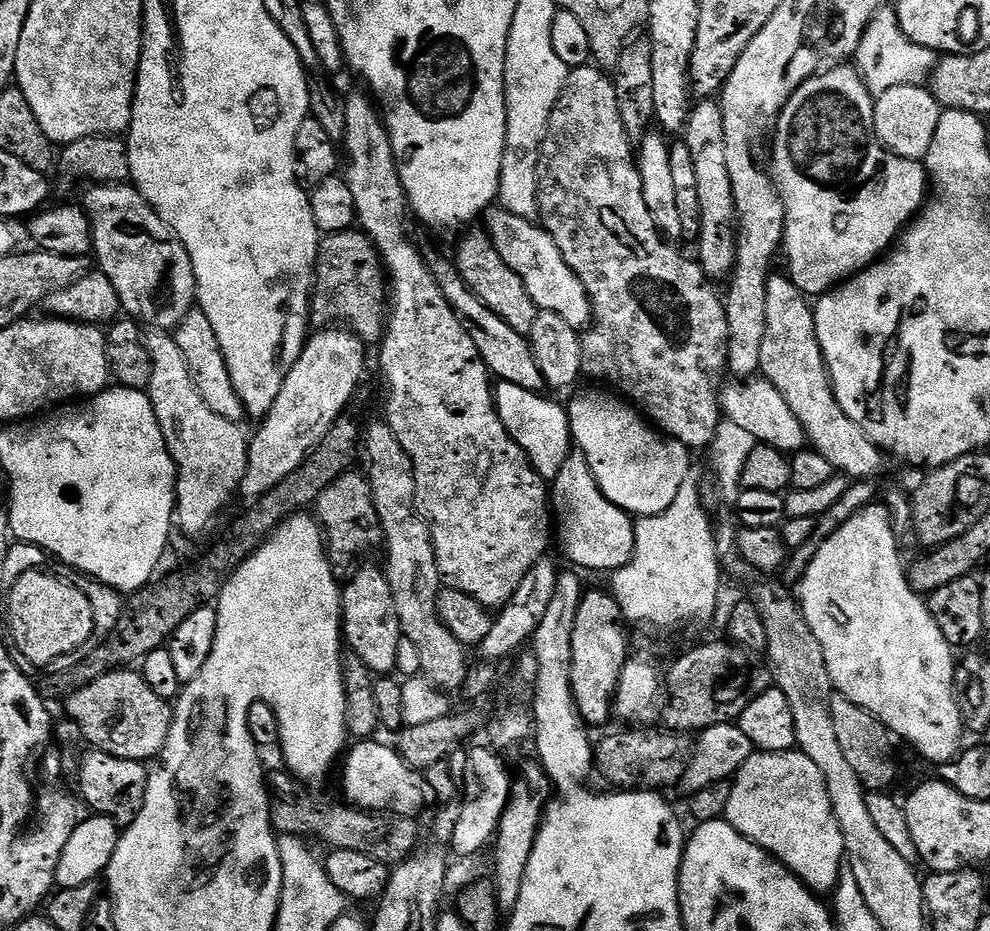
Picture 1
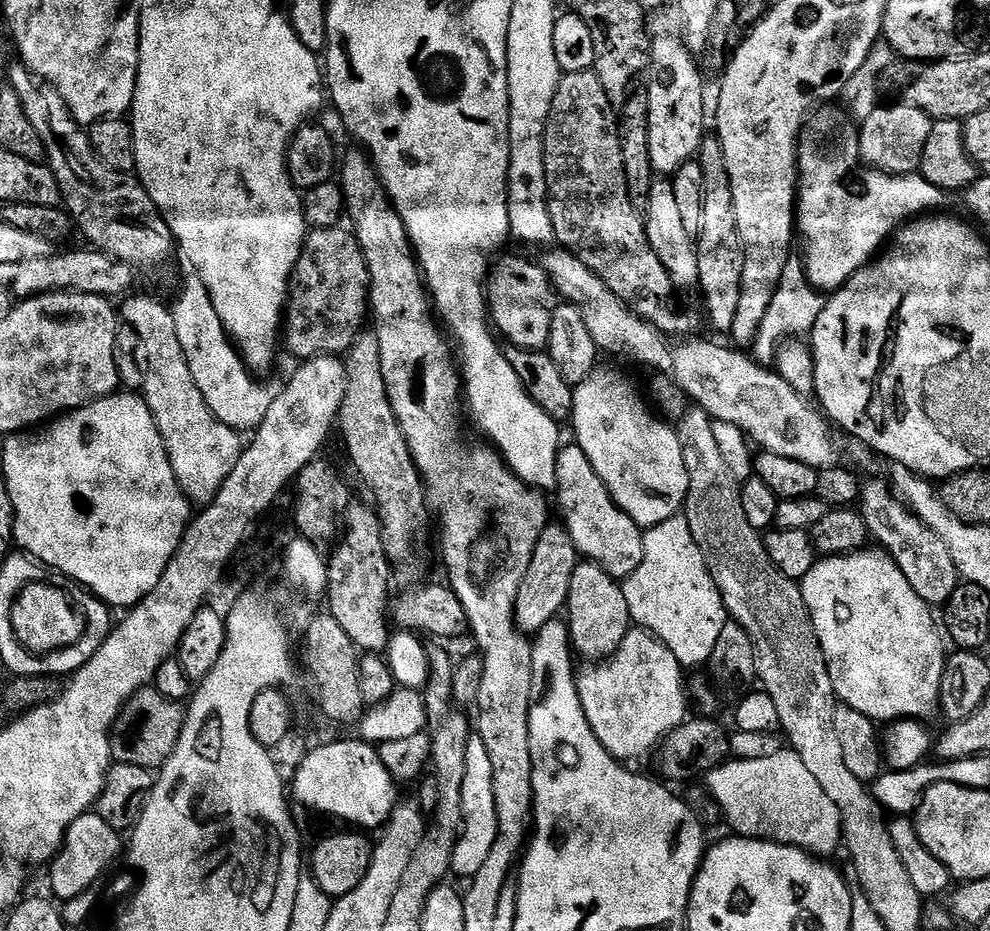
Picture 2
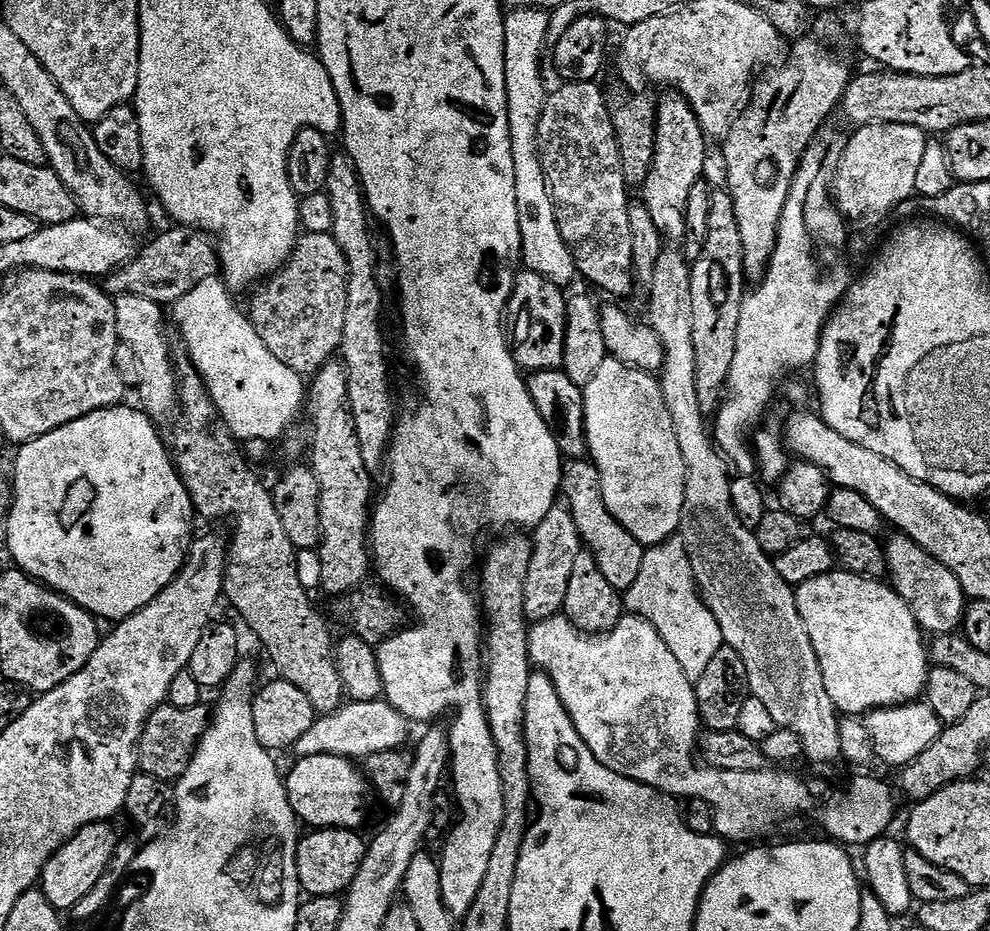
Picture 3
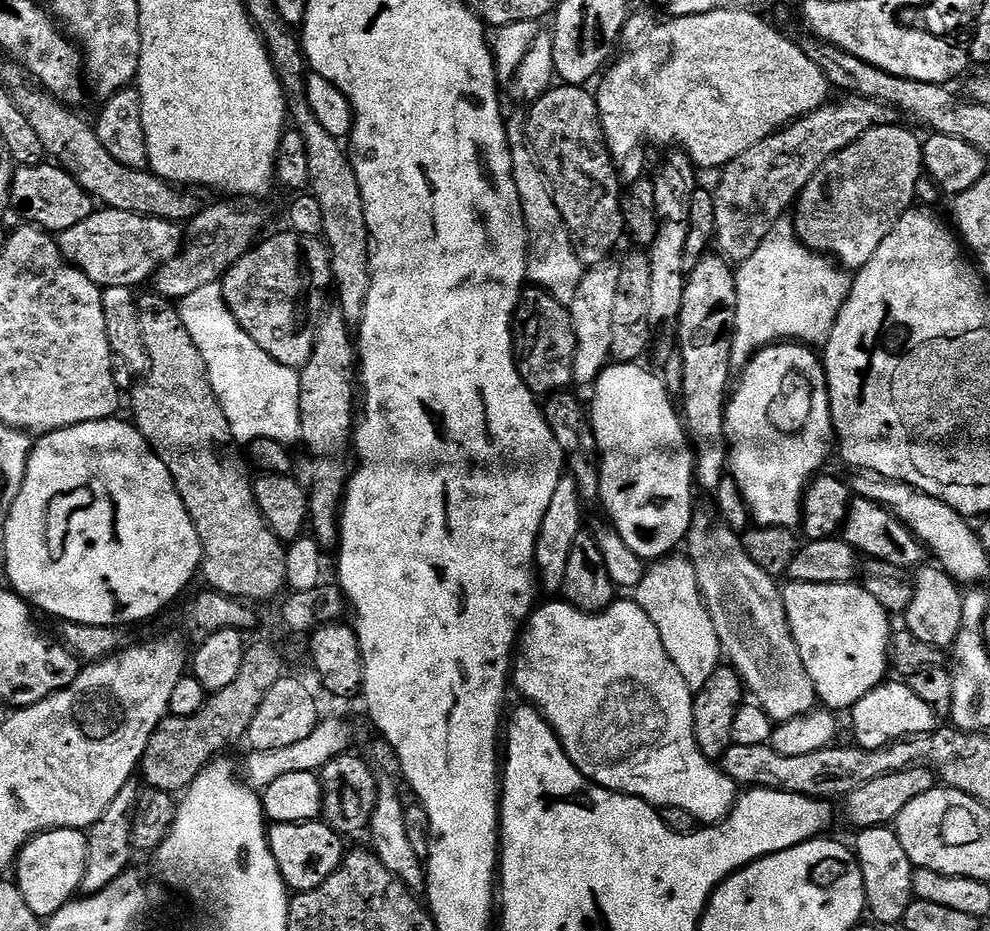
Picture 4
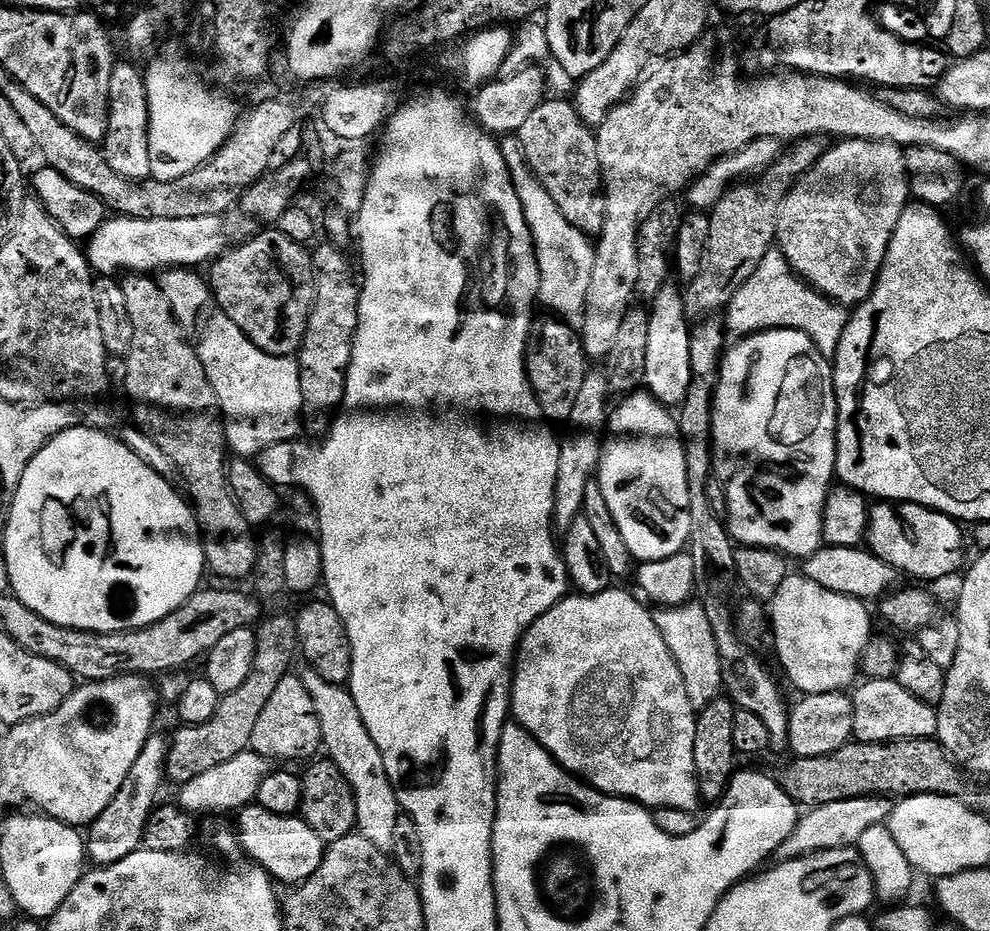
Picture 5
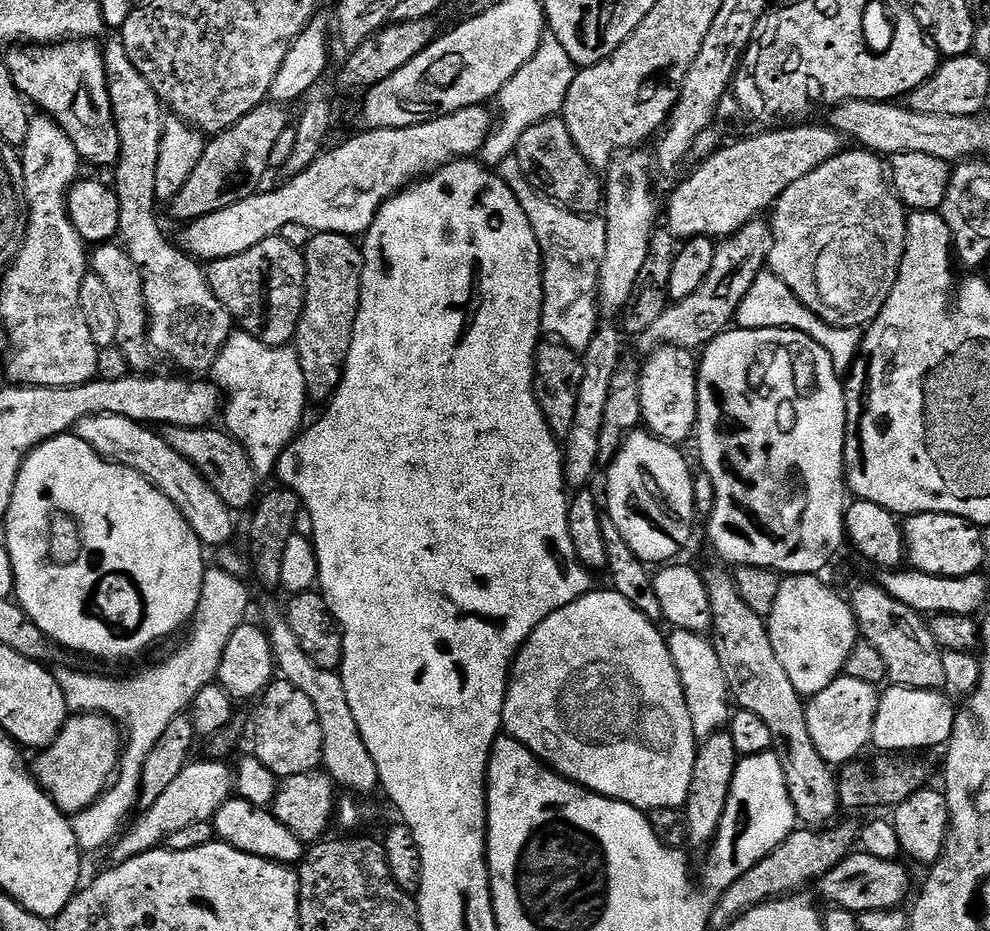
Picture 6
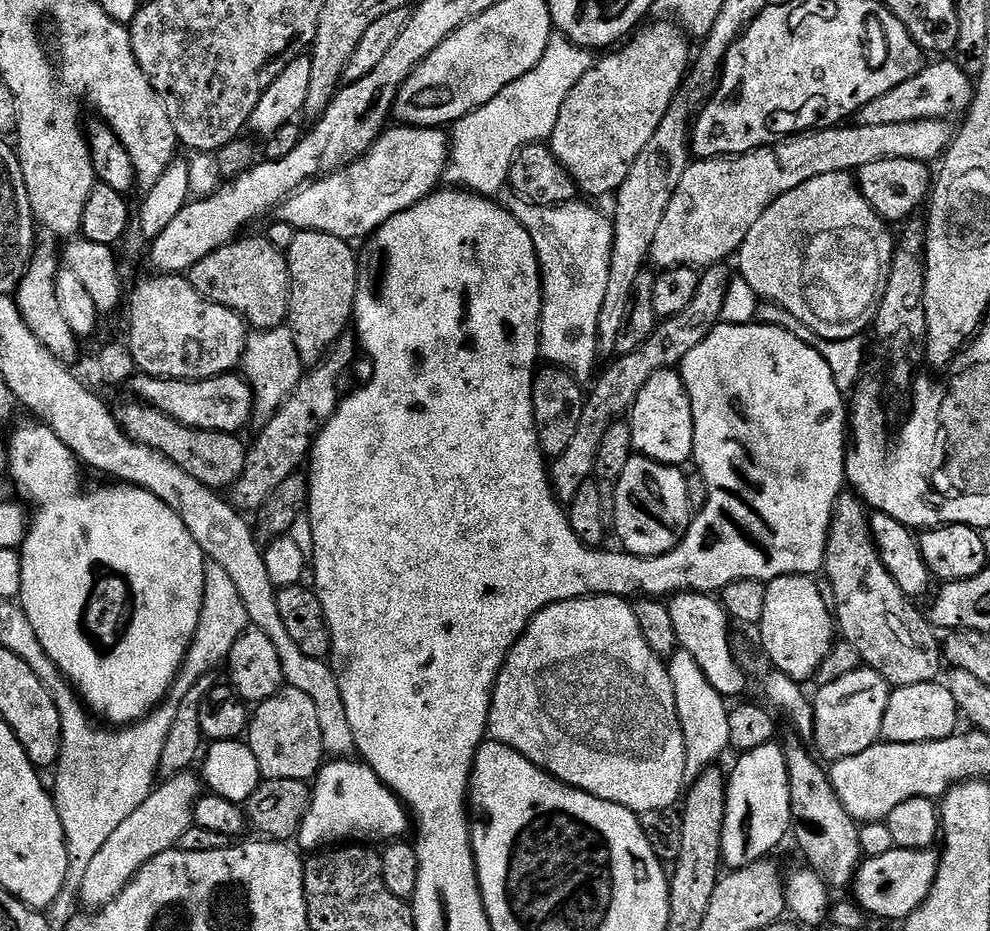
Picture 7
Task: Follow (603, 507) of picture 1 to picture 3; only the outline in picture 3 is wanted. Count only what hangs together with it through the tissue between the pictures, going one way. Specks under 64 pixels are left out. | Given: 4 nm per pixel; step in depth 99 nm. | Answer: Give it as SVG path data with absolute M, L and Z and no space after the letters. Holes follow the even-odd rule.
M586 458L582 460L570 460L563 465L563 469L562 496L567 503L570 514L574 514L574 526L578 526L578 534L580 535L583 547L590 554L594 554L594 562L598 562L598 570L602 570L606 582L610 582L610 586L614 586L616 592L623 594L627 592L630 586L634 586L634 578L638 578L638 570L642 570L642 558L646 551L645 545L636 541L616 521L614 514L610 514L610 510L606 506L604 495L600 489L600 472L596 469L595 464Z

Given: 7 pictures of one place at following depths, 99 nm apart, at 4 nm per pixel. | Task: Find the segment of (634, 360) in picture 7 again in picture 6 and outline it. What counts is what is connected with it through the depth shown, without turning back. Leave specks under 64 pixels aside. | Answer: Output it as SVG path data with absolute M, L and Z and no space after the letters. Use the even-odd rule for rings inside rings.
M760 218L751 220L733 236L721 239L716 244L714 266L710 266L706 278L702 278L702 286L698 286L698 290L694 290L690 298L682 298L665 308L658 322L654 322L650 330L638 337L638 344L644 354L651 354L665 346L703 349L735 321L738 306L765 267L768 249L772 246L771 227L762 221Z

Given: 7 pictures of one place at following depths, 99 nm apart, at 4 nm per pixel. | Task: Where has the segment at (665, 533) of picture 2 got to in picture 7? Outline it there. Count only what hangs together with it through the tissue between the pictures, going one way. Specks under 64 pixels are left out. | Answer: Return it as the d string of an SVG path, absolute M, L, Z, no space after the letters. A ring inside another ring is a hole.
M678 650L667 663L670 682L674 686L674 702L678 706L678 722L682 726L682 738L686 742L685 781L697 780L705 770L713 767L723 752L729 751L730 711L726 698L714 690L710 678L702 674L702 666L682 650Z

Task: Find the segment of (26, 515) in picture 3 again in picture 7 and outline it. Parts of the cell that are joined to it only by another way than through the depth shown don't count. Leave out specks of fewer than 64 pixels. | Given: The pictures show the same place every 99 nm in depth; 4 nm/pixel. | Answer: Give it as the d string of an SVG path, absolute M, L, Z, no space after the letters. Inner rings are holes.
M31 423L25 428L18 429L6 440L8 468L10 473L12 472L12 480L16 483L17 490L20 491L19 499L29 505L36 504L36 512L34 508L28 533L19 549L22 562L22 590L18 603L24 609L26 618L30 618L30 626L34 626L34 634L38 634L38 642L42 642L42 650L50 654L54 666L58 666L58 670L68 679L68 683L78 689L80 698L89 713L112 726L136 724L140 720L145 720L159 704L167 700L176 682L176 676L184 664L190 642L198 630L198 618L202 614L206 557L198 542L194 542L194 534L186 530L186 522L182 522L182 518L178 518L178 514L174 514L174 510L170 510L170 506L166 506L162 498L150 494L145 488L138 488L134 484L112 482L109 483L109 488L96 488L93 492L83 492L80 489L82 465L76 459L75 452L70 451L47 424Z

